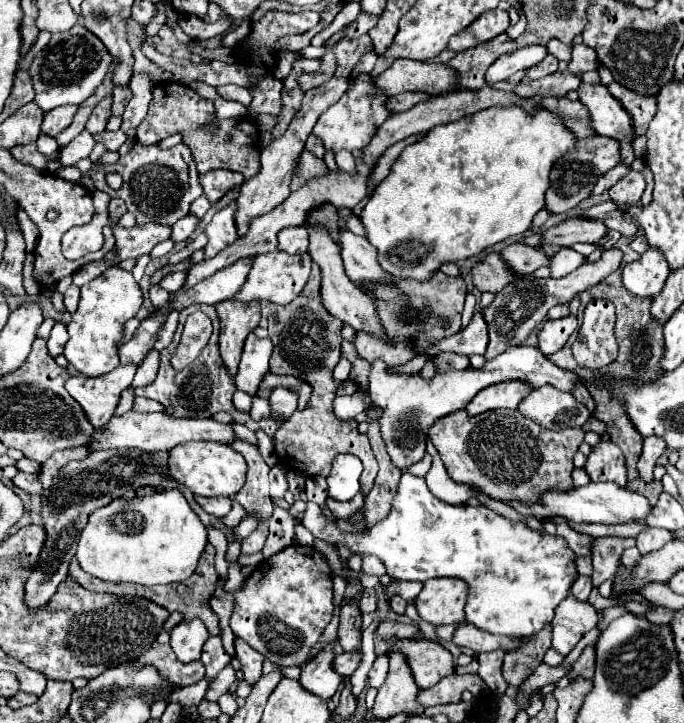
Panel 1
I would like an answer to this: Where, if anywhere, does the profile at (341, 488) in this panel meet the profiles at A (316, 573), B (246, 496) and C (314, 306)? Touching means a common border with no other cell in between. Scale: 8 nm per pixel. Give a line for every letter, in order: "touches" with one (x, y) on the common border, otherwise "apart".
A: apart
B: apart
C: touches (354, 456)

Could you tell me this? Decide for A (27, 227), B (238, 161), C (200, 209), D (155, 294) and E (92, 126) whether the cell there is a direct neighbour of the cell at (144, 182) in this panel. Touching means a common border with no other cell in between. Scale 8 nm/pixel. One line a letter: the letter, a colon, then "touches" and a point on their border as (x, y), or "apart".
A: apart
B: touches (192, 156)
C: touches (194, 200)
D: apart
E: apart

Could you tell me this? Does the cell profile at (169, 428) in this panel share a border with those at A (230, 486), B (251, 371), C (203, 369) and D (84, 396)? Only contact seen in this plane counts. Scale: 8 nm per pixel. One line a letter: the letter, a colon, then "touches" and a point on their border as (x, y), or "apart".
A: touches (199, 440)
B: apart
C: touches (185, 417)
D: touches (107, 425)

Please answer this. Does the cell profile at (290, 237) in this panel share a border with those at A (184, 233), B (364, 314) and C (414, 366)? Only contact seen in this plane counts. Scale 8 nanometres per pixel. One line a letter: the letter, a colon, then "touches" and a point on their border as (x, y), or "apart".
A: apart
B: touches (307, 237)
C: apart

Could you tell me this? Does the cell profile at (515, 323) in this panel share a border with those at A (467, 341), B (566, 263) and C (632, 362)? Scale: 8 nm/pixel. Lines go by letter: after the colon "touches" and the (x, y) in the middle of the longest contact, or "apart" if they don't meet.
A: touches (487, 332)
B: touches (571, 272)
C: touches (601, 280)

